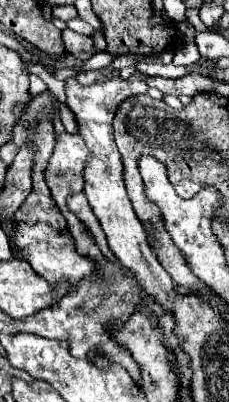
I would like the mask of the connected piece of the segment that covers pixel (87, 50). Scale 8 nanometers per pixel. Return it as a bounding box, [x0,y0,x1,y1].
[62,29,94,61]

